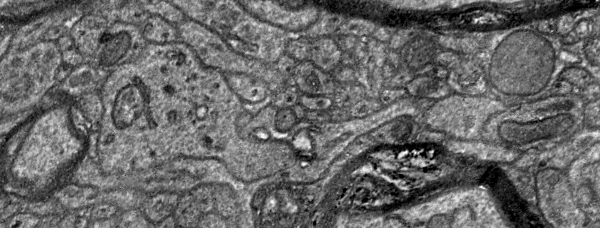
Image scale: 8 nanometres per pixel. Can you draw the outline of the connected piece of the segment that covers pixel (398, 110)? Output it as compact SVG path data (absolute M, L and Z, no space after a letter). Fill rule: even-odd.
M182 41L163 44L148 42L136 59L123 63L108 74L99 95L103 115L100 120L96 161L104 174L148 170L178 157L213 158L222 162L240 181L252 182L271 176L272 185L317 181L356 138L399 117L420 119L424 106L429 105L421 104L406 95L363 118L350 118L341 122L300 120L290 130L273 129L273 136L267 141L249 141L239 136L236 125L238 116L243 112L243 101L230 89L225 74L205 66L194 50Z

